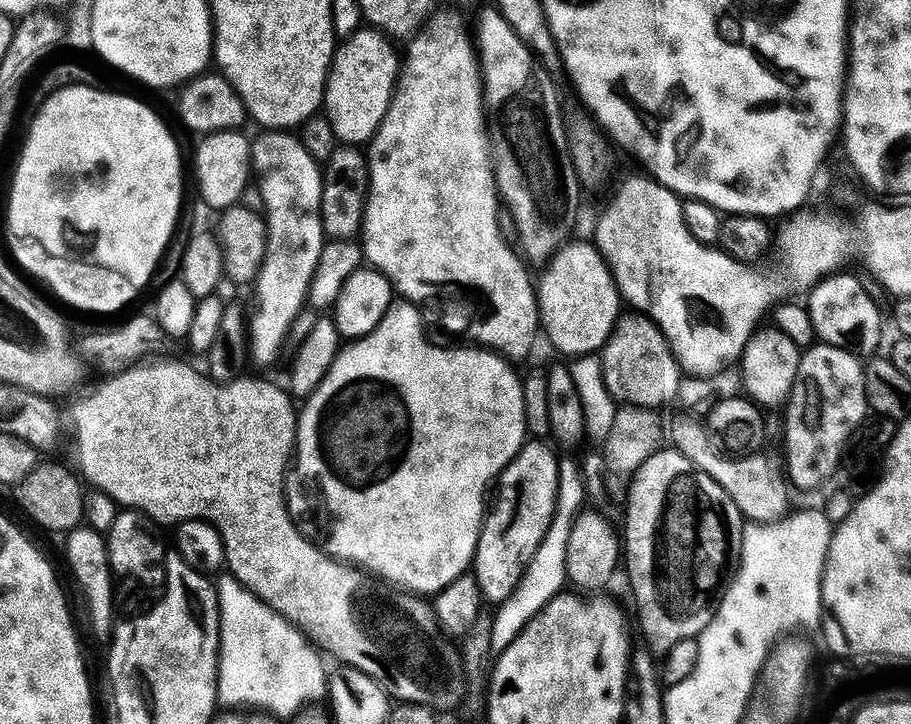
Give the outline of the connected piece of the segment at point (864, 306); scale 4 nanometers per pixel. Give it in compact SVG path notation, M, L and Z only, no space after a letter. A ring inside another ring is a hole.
M840 278L821 279L813 287L817 288L812 292L812 301L806 304L817 337L835 348L860 351L864 358L875 357L880 348L880 331L884 328L880 321L880 308L875 298L858 281L836 279Z

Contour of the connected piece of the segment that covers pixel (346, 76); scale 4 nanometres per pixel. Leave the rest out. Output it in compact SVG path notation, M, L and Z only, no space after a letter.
M374 30L356 32L345 44L343 41L337 47L332 71L326 79L328 93L324 96L328 103L326 119L336 131L337 141L348 146L363 146L376 139L376 133L388 114L387 107L391 103L388 86L391 80L393 83L394 75L391 68L382 70L382 56L376 56Z

